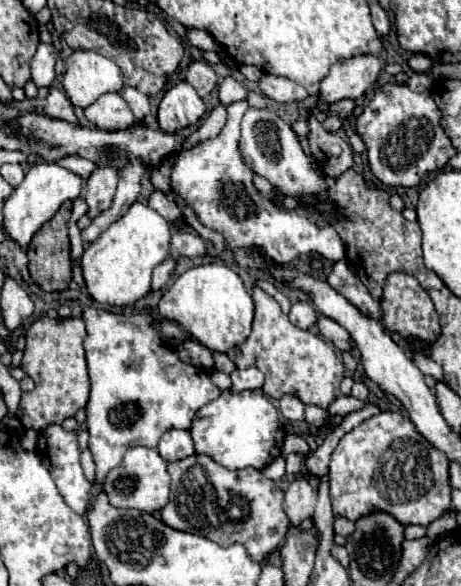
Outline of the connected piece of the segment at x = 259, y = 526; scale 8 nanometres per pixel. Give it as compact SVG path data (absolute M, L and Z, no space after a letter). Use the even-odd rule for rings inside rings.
M191 455L169 463L169 475L171 495L161 517L171 529L201 535L225 547L241 543L247 547L253 561L263 563L291 527L283 511L281 487L253 467L229 471L207 455Z

